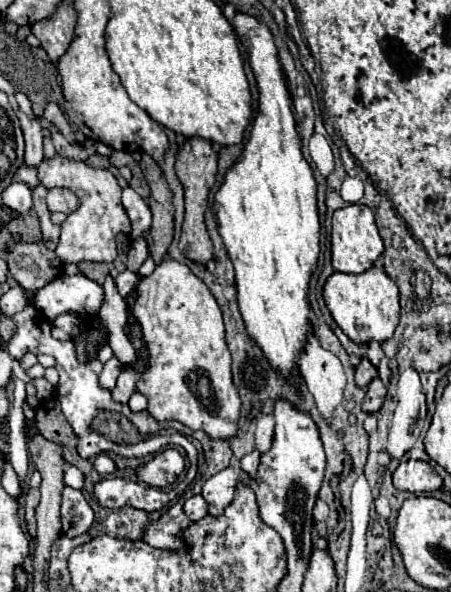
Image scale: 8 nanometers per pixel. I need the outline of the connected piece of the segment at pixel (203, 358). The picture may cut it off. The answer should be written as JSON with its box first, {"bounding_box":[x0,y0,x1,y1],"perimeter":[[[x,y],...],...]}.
{"bounding_box":[134,258,240,438],"perimeter":[[[164,258],[150,276],[138,282],[136,294],[134,314],[142,326],[150,354],[148,370],[142,374],[142,382],[138,382],[138,392],[148,398],[148,412],[156,420],[178,420],[192,430],[204,430],[210,438],[234,436],[240,418],[240,398],[230,374],[230,352],[224,340],[222,312],[208,286],[192,274],[186,264]]]}

